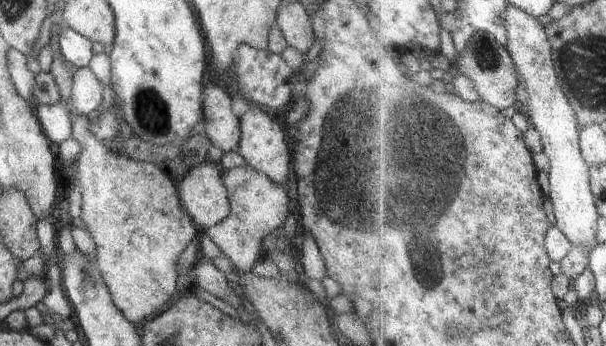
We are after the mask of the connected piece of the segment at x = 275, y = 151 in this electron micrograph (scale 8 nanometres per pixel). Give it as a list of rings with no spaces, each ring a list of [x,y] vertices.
[[[255,106],[250,107],[239,118],[239,126],[241,138],[235,149],[236,153],[242,156],[242,159],[244,159],[248,166],[263,173],[273,182],[285,186],[292,173],[292,159],[282,127],[274,119],[271,119],[266,112]]]

